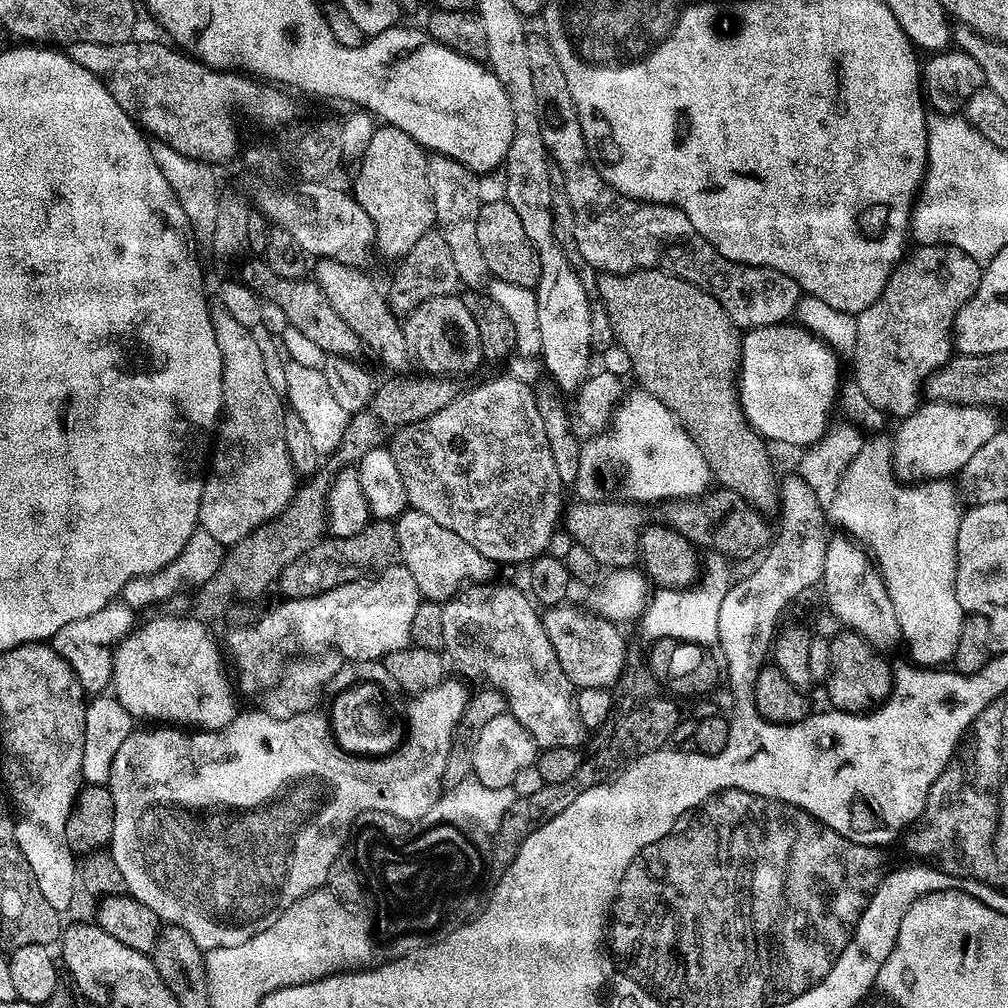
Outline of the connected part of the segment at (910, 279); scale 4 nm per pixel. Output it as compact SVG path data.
M925 244L915 250L917 252L913 256L911 253L892 272L879 298L856 316L858 338L850 352L852 364L856 367L859 395L870 398L870 402L888 418L903 418L915 412L922 403L922 389L928 380L952 360L956 316L966 306L974 290L978 290L982 271L981 261L970 258L970 254L949 244Z

